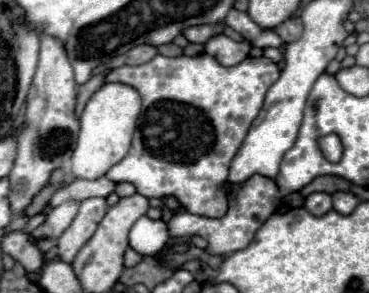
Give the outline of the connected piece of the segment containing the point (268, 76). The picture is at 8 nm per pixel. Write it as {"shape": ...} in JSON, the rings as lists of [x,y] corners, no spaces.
{"shape":[[[157,54],[147,64],[139,66],[121,66],[111,70],[105,76],[105,82],[121,82],[133,86],[143,100],[143,114],[147,114],[149,122],[139,122],[133,144],[129,154],[117,162],[109,172],[107,178],[111,182],[131,182],[135,184],[137,192],[145,198],[163,198],[163,196],[177,196],[179,202],[191,214],[201,214],[209,218],[225,216],[229,202],[217,186],[225,182],[225,174],[229,174],[229,162],[243,144],[249,126],[257,118],[263,106],[263,94],[269,86],[279,78],[279,68],[269,58],[245,58],[237,66],[221,66],[213,56],[199,54],[199,56],[175,56],[167,58]]]}

